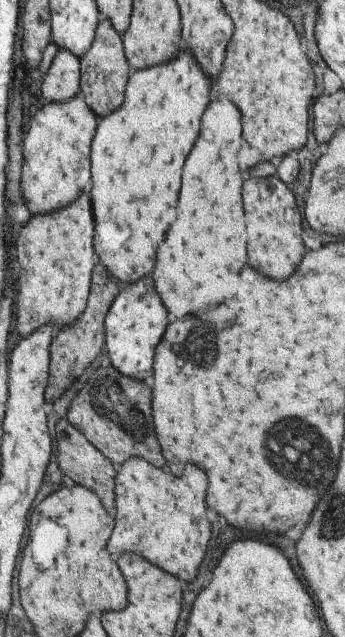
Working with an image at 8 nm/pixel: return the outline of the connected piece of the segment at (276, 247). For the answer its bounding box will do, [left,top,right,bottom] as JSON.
[243,179,305,279]

